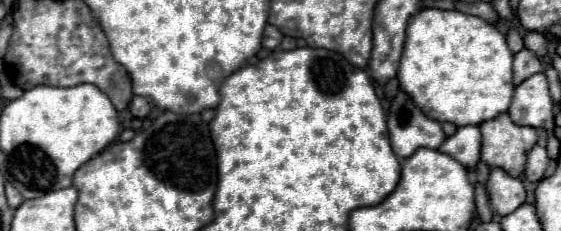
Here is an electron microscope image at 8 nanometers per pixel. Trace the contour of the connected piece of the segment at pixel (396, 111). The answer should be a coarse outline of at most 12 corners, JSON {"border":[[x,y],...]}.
{"border":[[398,91],[388,113],[392,149],[400,159],[420,147],[438,149],[440,123]]}

